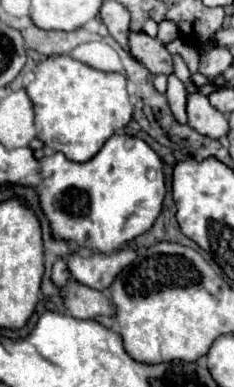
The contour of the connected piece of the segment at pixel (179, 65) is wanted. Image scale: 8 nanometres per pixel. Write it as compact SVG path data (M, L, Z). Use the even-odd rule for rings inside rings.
M174 54L172 58L174 58L174 74L176 74L176 76L182 80L182 84L186 86L186 90L188 90L188 92L200 90L200 86L196 86L196 84L194 84L194 80L192 80L192 74L190 74L190 70L186 68L184 60L182 60L178 54Z

